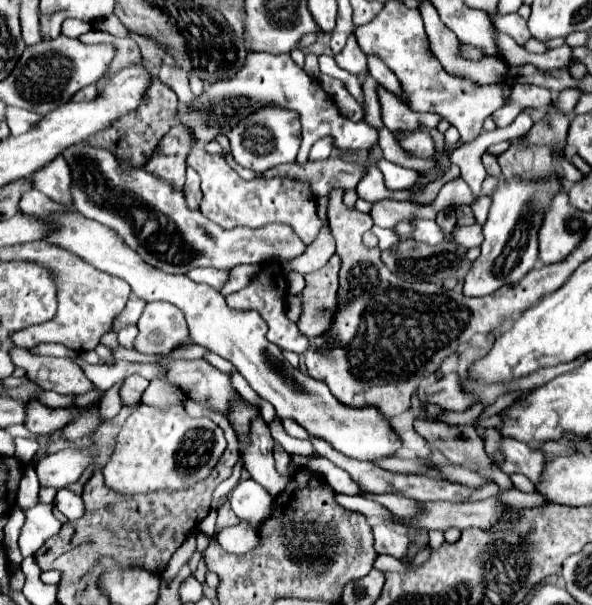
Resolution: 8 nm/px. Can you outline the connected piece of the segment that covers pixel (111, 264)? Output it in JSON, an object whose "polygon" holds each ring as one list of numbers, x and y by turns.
{"polygon":[[52,212,48,216,40,216,40,220,52,224,52,230,44,238,48,244,60,246,90,266,126,280,132,286,132,292,146,302,164,300,178,306,186,318,192,344,198,344,234,364,250,388,274,406,280,420,296,420,302,428,308,430,310,436,326,440,334,450,356,460,396,456,402,442,400,436,390,428,388,418,376,406,352,408,338,402,322,380,310,378,308,374,292,368,284,360,282,350,266,340,266,322,262,322,258,312,230,310,218,290,206,284,196,284,182,274,166,274,162,270,154,270,154,266,142,262,142,258,138,258,138,254,134,254,134,250,130,250,130,246,126,246,114,230,82,216,80,212]]}

